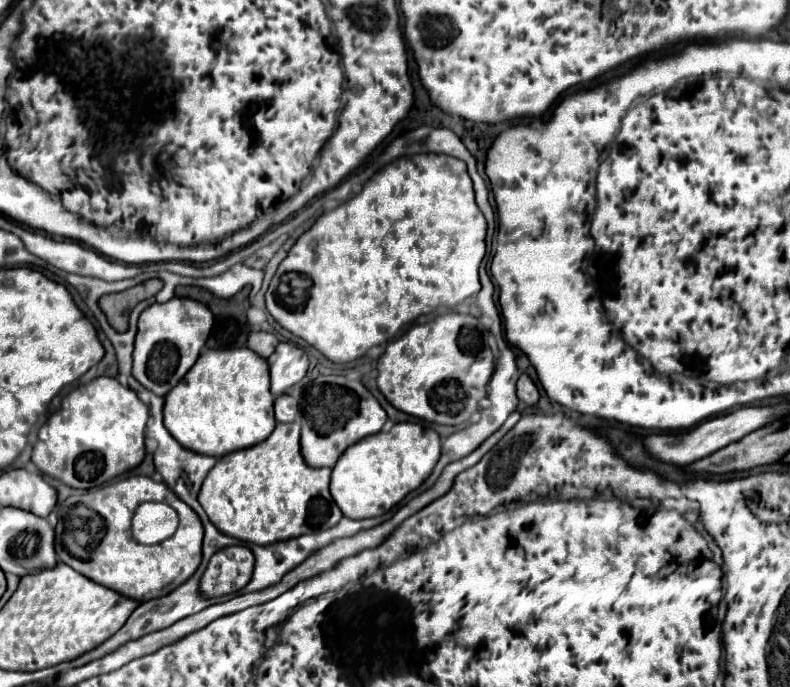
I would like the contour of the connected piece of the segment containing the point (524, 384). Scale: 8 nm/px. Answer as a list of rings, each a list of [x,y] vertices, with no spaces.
[[[521,374],[519,382],[517,382],[517,396],[521,402],[525,402],[529,406],[535,406],[539,402],[539,390],[527,374]]]

